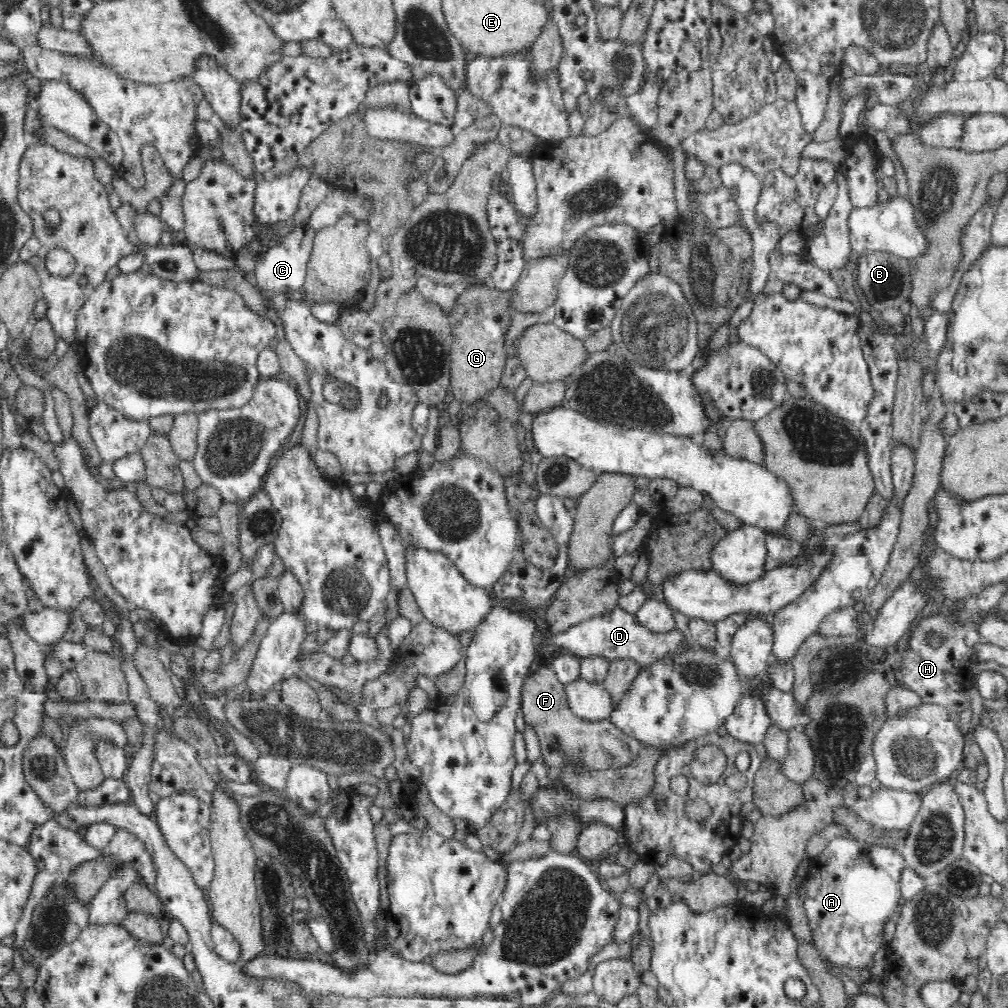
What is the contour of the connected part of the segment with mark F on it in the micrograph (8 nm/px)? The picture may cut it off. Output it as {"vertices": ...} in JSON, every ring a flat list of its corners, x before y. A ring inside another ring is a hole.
{"vertices":[[548,666,536,668,523,683,521,710,524,725,530,726,539,738,541,757,549,769,564,769,568,762,595,771,624,768,639,756,641,745,619,730,610,719,590,723,572,712,565,686]]}

